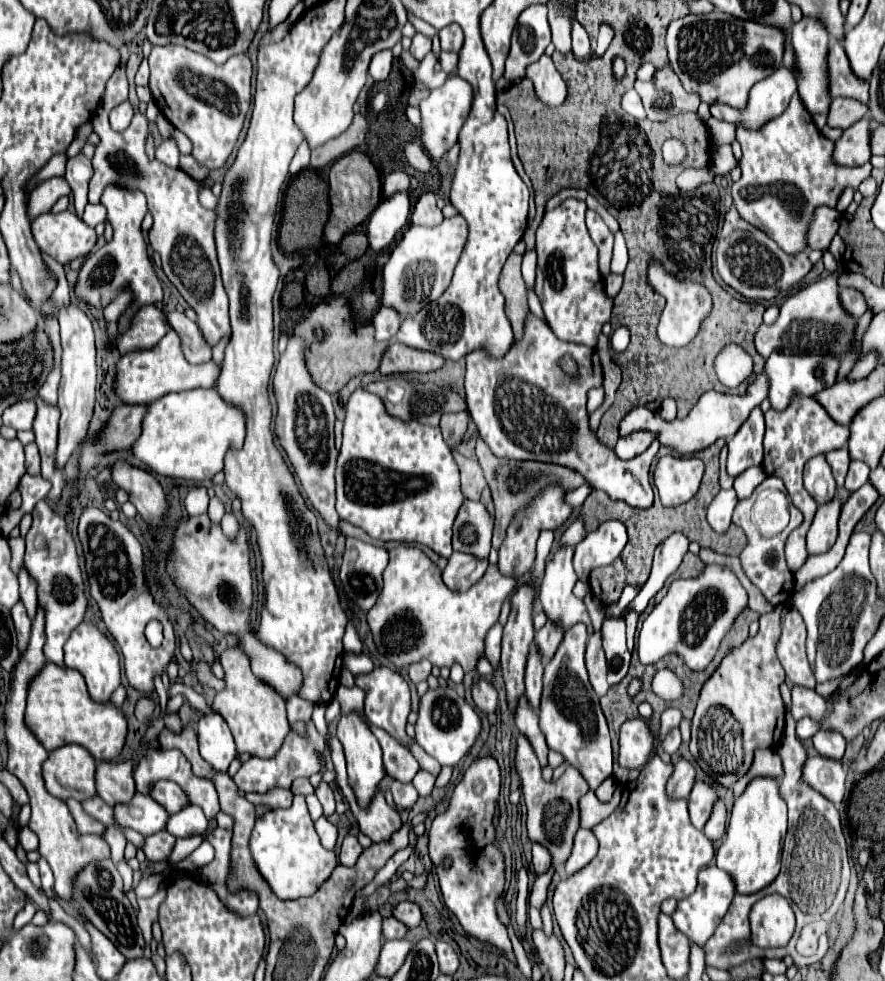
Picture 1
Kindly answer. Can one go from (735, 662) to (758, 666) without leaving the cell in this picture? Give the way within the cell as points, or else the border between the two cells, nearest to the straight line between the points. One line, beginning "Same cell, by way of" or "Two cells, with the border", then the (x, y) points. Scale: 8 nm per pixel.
Same cell, by way of (746, 666)

